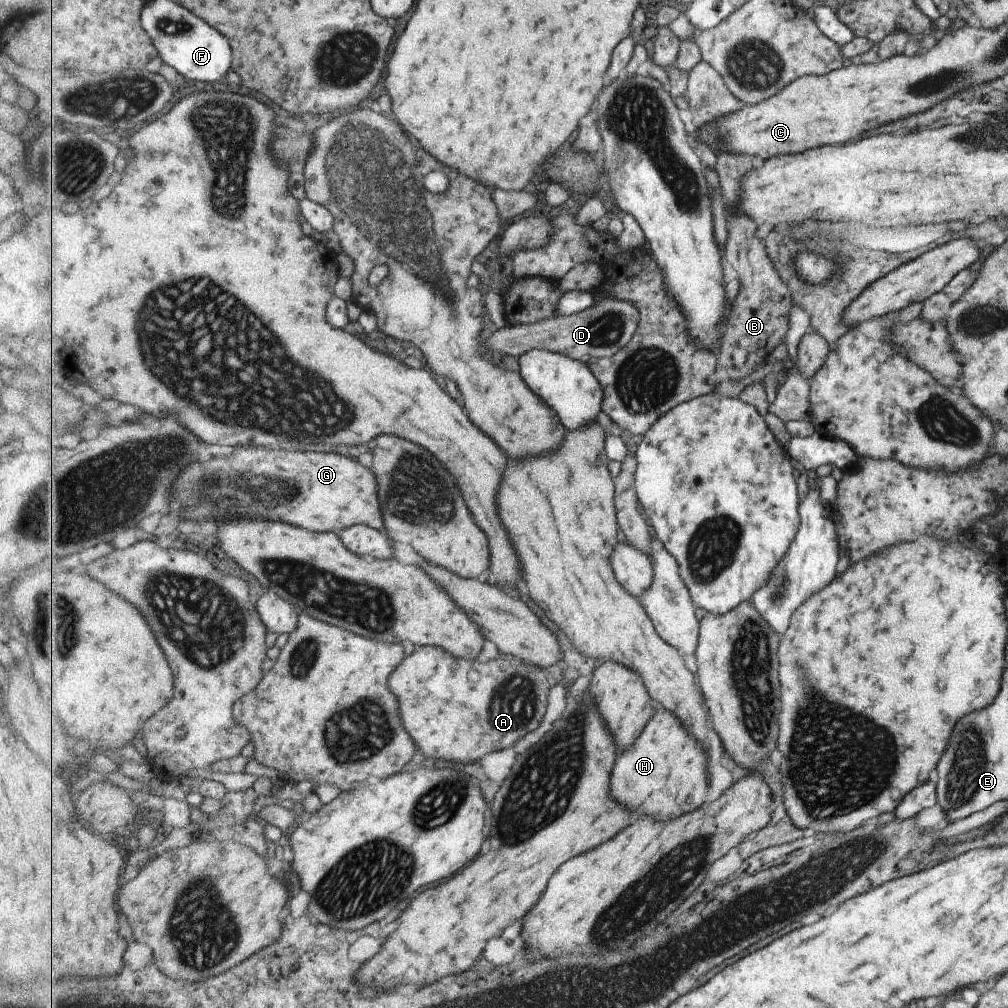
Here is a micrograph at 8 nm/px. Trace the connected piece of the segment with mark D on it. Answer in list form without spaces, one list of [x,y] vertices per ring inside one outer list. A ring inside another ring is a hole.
[[[615,298],[601,299],[583,312],[559,315],[527,326],[506,325],[495,329],[482,344],[482,351],[484,355],[491,355],[495,351],[520,357],[529,350],[553,350],[589,364],[592,358],[612,357],[623,350],[635,336],[640,320],[639,308],[631,302]]]

